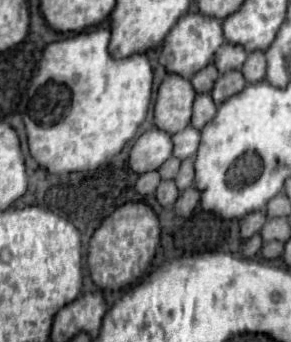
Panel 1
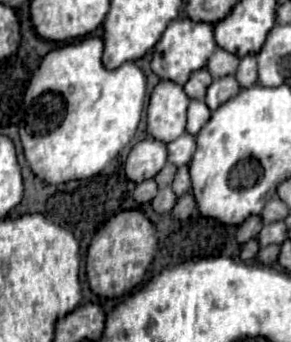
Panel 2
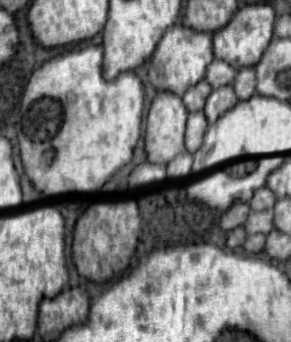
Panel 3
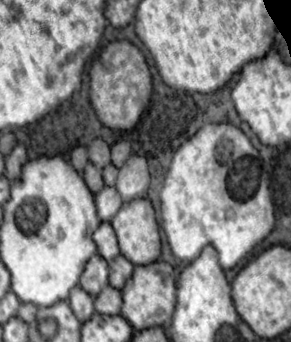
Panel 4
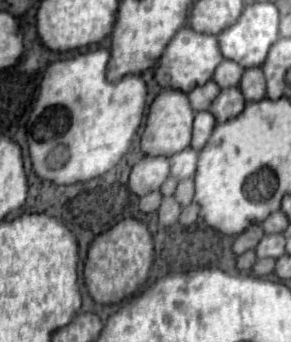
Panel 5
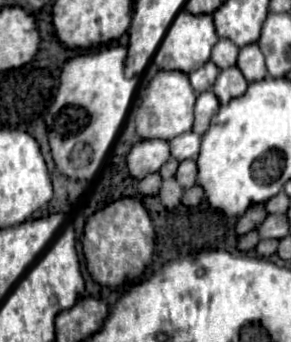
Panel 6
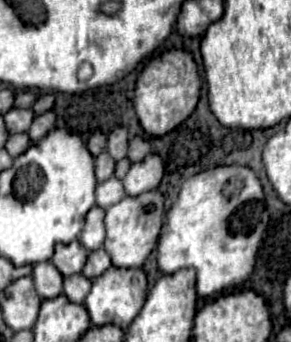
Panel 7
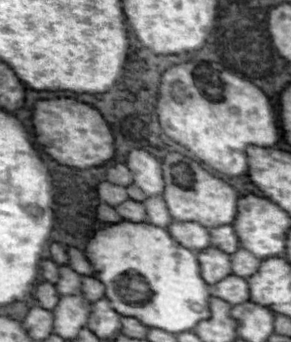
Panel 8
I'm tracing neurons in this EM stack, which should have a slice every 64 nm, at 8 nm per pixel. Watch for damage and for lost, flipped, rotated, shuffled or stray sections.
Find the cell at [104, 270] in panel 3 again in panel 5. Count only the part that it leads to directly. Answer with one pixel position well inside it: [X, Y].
[118, 263]

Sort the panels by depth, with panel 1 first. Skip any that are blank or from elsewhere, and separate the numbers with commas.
1, 2, 3, 4, 5, 6, 7, 8

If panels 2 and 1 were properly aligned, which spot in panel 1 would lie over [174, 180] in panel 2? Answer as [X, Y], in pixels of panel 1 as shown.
[178, 174]

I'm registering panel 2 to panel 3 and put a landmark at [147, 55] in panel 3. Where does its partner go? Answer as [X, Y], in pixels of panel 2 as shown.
[149, 48]

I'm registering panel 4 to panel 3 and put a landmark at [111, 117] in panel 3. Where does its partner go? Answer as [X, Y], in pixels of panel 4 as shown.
[190, 219]

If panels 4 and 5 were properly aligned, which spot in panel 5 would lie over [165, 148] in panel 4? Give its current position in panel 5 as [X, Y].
[107, 184]

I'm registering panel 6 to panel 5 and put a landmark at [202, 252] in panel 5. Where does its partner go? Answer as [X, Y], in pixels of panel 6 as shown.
[206, 233]

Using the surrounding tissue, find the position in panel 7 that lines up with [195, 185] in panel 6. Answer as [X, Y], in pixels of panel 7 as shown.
[96, 156]

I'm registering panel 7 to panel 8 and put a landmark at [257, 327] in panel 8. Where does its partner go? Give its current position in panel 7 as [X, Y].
[17, 314]

